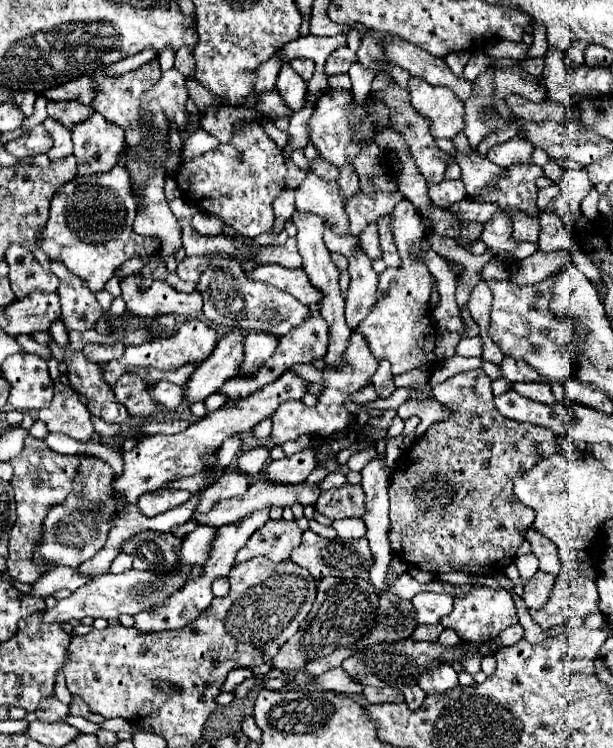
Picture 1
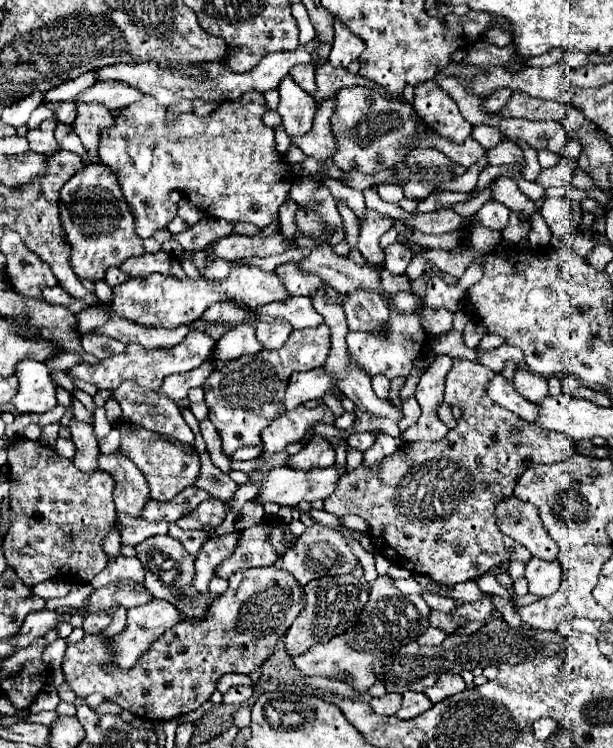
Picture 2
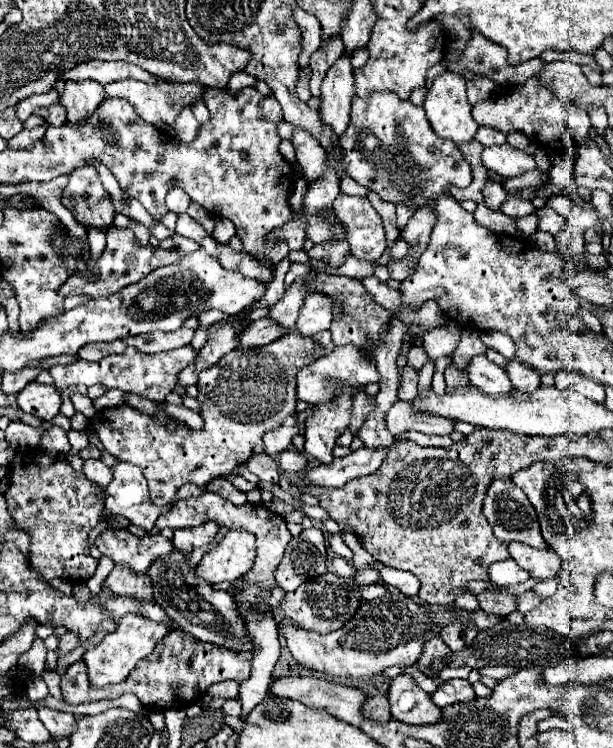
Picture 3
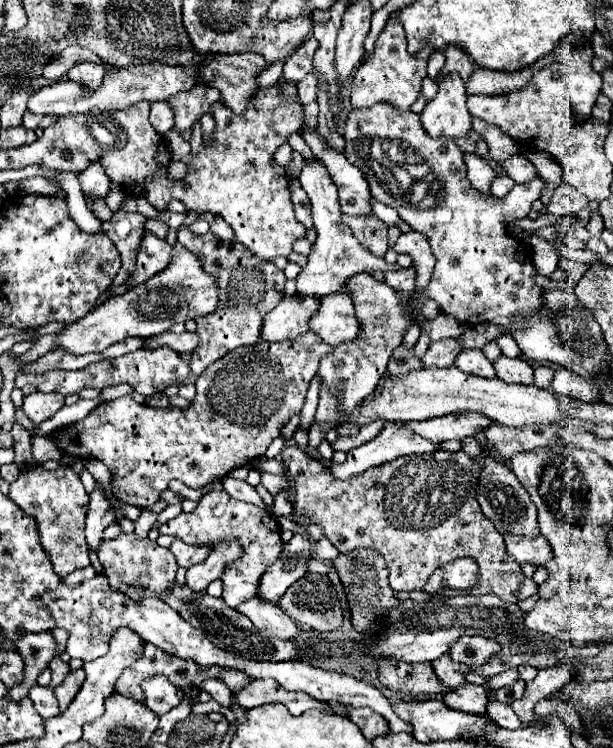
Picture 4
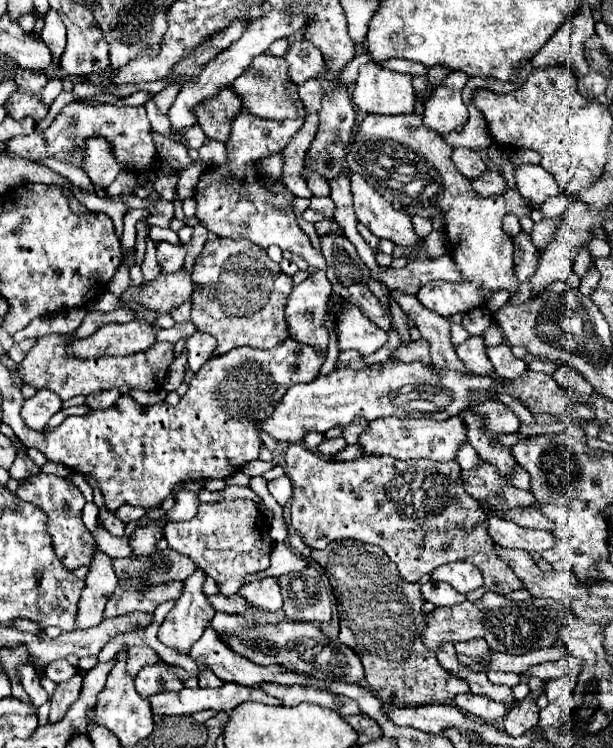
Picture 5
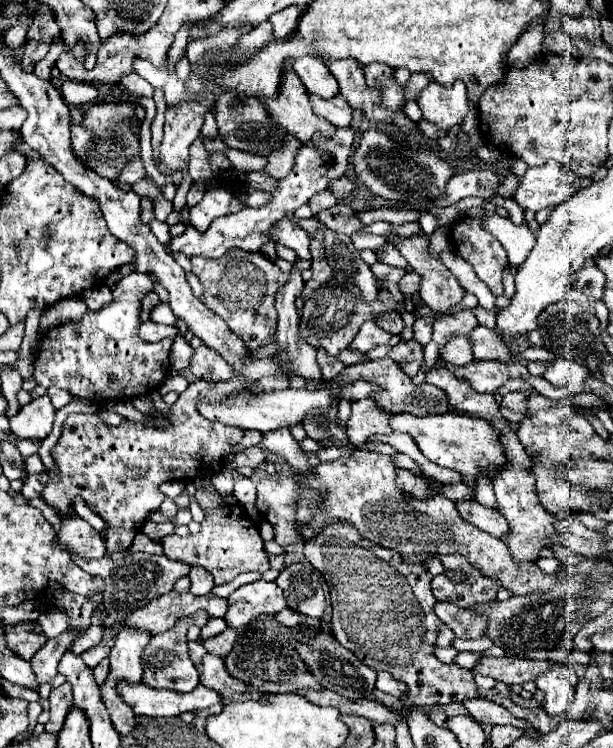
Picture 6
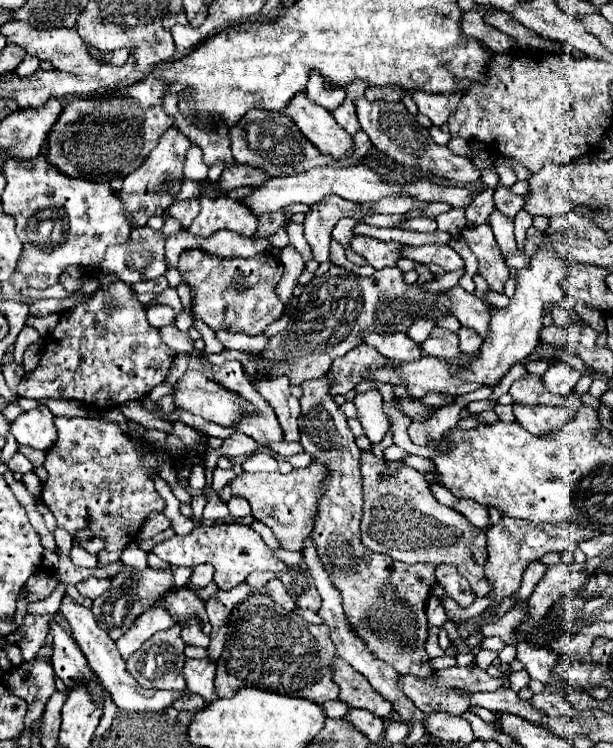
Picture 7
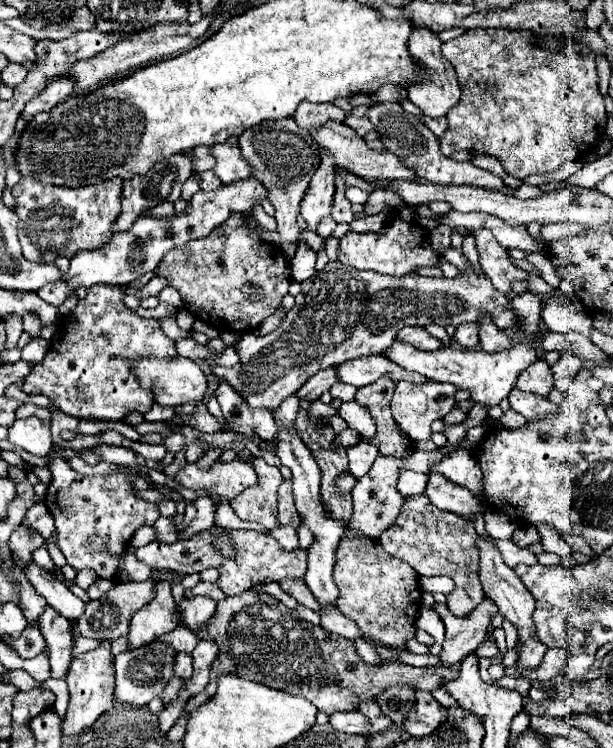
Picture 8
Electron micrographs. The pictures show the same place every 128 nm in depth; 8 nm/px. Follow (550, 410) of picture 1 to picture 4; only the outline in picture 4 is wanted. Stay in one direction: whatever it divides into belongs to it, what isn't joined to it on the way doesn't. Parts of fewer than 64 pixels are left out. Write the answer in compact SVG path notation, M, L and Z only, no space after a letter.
M464 350L458 358L456 358L456 366L462 372L474 374L474 376L482 376L482 378L492 378L496 376L492 362L482 354L482 350Z

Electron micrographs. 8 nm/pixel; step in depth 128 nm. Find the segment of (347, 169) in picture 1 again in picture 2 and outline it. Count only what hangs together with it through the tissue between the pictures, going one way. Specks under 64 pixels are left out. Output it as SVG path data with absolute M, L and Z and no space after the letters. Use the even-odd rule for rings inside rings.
M338 200L338 210L344 220L344 240L348 242L350 250L354 250L354 248L358 248L358 236L360 236L358 216L352 212L352 208L344 200ZM372 290L350 292L344 302L344 312L350 330L374 332L376 328L382 328L388 320L388 304L384 296Z

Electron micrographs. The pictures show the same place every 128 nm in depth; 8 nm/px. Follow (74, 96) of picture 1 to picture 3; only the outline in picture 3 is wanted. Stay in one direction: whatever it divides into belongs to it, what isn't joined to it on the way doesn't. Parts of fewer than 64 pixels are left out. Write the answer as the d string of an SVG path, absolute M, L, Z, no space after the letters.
M122 80L104 86L108 98L126 98L136 112L148 122L166 122L174 124L174 118L180 114L184 106L190 106L194 96L198 96L204 86L190 82L190 84L176 84L176 82L162 82L160 86L144 84L136 80Z

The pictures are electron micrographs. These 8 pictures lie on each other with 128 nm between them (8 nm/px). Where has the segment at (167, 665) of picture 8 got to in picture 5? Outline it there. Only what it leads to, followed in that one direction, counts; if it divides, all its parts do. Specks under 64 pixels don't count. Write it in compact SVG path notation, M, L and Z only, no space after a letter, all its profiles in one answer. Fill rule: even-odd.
M202 568L184 580L182 596L158 630L158 640L182 654L202 636L208 620L214 616L214 608L208 604L202 590L204 580L206 572ZM164 664L142 668L136 676L136 692L144 700L160 692L180 692L180 688L184 688L182 682L176 680L176 676L172 676Z

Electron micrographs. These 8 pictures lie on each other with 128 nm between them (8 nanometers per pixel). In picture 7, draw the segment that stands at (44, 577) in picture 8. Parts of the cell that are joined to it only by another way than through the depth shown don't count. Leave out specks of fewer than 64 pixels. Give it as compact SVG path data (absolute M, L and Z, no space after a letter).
M64 598L62 604L60 604L60 612L66 616L66 620L70 622L72 630L74 630L74 640L78 642L78 646L82 648L92 672L98 676L100 684L104 688L108 688L108 692L112 694L112 700L114 704L120 708L120 710L130 710L130 712L156 712L156 714L164 714L168 708L174 706L174 702L178 698L184 698L188 696L188 692L168 692L168 690L156 690L156 688L142 688L134 678L132 674L126 670L126 662L120 658L120 652L114 644L112 638L106 636L106 632L98 626L94 614L80 606L80 604L74 604L70 598Z

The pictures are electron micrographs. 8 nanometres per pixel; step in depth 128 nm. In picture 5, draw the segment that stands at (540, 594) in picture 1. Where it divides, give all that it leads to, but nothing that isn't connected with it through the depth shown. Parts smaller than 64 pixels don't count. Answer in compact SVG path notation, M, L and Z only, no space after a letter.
M488 514L488 532L498 546L510 548L510 550L524 550L530 554L544 552L554 544L552 532L522 528L514 522L508 522L490 514Z

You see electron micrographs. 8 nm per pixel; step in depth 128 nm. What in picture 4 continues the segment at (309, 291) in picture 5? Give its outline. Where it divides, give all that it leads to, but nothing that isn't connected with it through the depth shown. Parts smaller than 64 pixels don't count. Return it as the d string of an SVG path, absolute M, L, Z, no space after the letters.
M288 296L280 300L280 304L266 314L260 330L260 338L264 342L280 342L308 332L306 322L308 322L308 316L316 312L316 304L318 304L318 298L304 302L304 300L296 300L296 296Z

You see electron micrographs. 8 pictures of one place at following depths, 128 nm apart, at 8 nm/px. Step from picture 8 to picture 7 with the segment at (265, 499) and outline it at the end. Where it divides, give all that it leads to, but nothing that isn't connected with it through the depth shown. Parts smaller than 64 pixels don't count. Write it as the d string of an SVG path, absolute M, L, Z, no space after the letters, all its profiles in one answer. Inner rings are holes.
M256 452L252 454L244 464L242 464L244 470L248 472L260 472L260 470L266 470L266 472L276 472L278 470L278 462L266 454L266 452ZM230 498L228 508L230 508L232 516L248 516L250 514L250 506L244 498Z

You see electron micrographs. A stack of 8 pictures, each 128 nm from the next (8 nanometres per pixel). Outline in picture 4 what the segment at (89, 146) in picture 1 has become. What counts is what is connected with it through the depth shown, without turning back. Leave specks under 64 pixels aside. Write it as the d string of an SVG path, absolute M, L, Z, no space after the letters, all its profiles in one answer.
M86 62L86 64L74 66L74 68L68 72L68 78L70 78L72 82L78 82L78 84L82 84L84 88L88 88L88 90L94 92L94 90L98 90L100 84L102 84L104 70L102 70L102 66L98 66L98 64Z

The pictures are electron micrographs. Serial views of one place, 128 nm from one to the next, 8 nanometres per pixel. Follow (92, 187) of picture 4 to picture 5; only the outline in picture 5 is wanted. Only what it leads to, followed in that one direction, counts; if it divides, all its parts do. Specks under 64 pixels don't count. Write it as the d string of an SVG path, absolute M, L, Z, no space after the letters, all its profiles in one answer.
M100 138L88 140L86 160L84 160L82 168L88 174L88 178L100 188L106 188L108 184L112 184L112 180L120 172L120 166L116 164L116 160L112 160L112 152L108 148L108 142L100 140Z

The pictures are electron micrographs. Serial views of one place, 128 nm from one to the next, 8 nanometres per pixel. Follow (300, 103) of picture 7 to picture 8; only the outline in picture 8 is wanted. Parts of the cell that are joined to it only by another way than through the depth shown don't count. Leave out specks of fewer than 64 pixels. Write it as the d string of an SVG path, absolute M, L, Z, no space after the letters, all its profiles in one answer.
M328 120L322 128L310 128L310 134L312 134L312 138L316 140L316 144L320 148L328 150L334 156L336 166L346 168L346 170L354 172L356 176L364 176L368 180L374 180L380 186L386 186L388 180L410 180L410 178L414 180L416 178L414 172L410 168L404 168L402 160L396 158L394 154L390 154L386 150L382 150L382 152L370 150L366 146L366 142L350 126L346 126L344 122L332 122L332 120Z

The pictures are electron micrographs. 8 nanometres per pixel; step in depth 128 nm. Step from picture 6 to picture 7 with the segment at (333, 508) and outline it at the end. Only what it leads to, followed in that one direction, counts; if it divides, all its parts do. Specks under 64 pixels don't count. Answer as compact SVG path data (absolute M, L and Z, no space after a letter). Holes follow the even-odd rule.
M362 450L360 454L360 474L362 474L362 544L372 552L386 554L404 564L416 562L432 562L454 564L460 574L470 582L472 590L478 596L486 596L492 590L490 580L484 574L488 560L486 532L472 528L460 512L440 504L430 490L424 474L410 466L402 466L394 476L386 476L388 470L386 458L378 458L370 450ZM312 462L306 468L294 468L288 474L282 472L244 472L232 480L232 494L250 502L252 516L272 528L276 540L284 550L302 552L306 536L310 536L316 520L318 504L324 496L322 484L330 480L330 468L320 462Z

